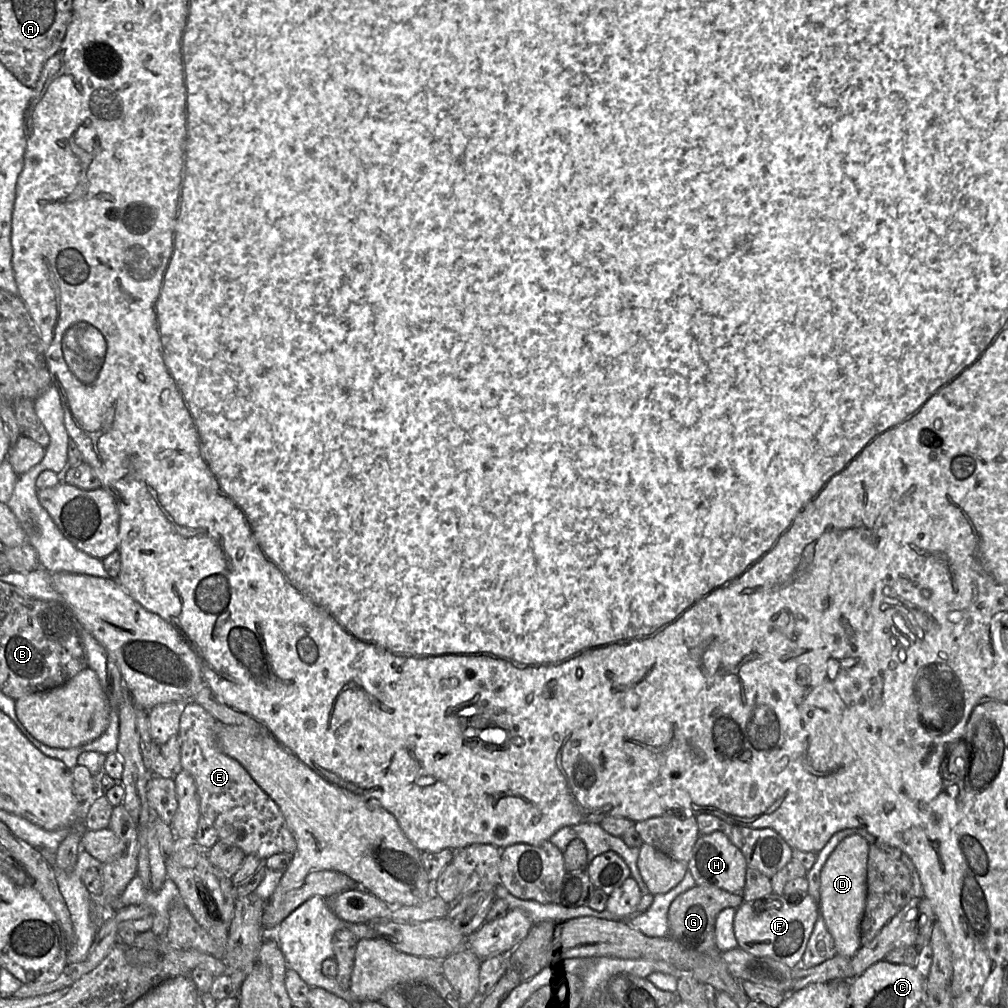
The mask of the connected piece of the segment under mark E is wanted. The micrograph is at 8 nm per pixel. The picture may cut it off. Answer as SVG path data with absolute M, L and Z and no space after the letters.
M195 702L183 704L178 732L180 760L182 770L190 773L195 780L201 816L217 830L220 842L239 847L246 856L253 855L264 862L267 858L278 853L293 855L297 843L280 808L237 760L220 750L216 740L216 731L217 720L202 706Z

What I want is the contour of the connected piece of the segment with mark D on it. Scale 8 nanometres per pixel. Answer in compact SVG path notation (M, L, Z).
M857 834L844 838L826 860L820 873L819 911L833 937L837 955L852 958L861 944L861 922L866 908L869 844Z

